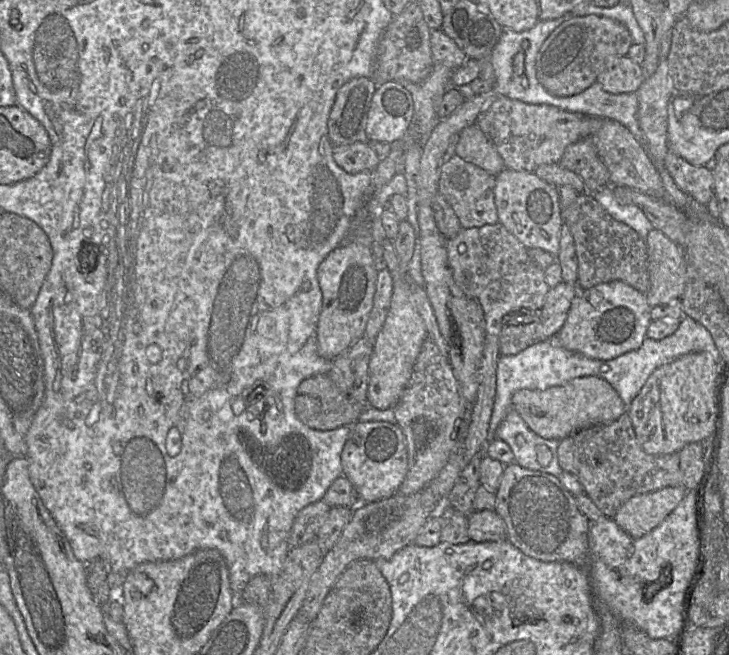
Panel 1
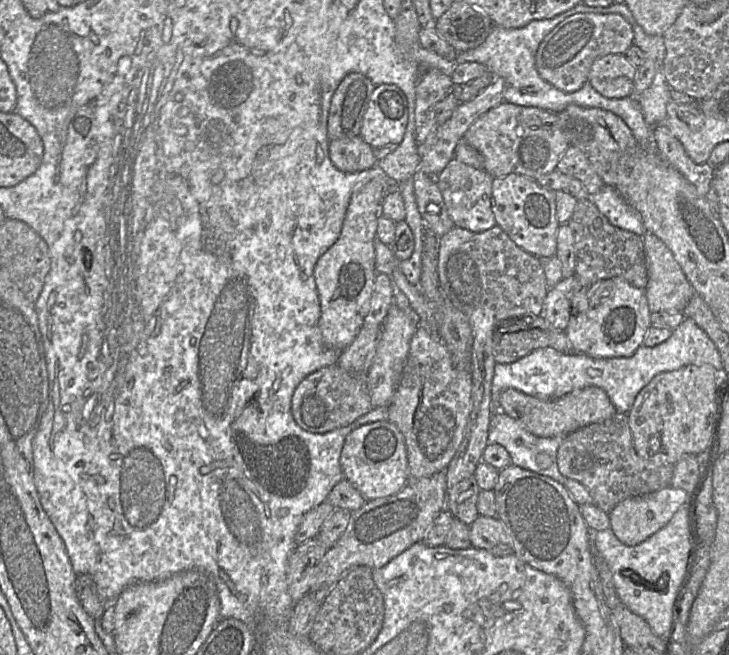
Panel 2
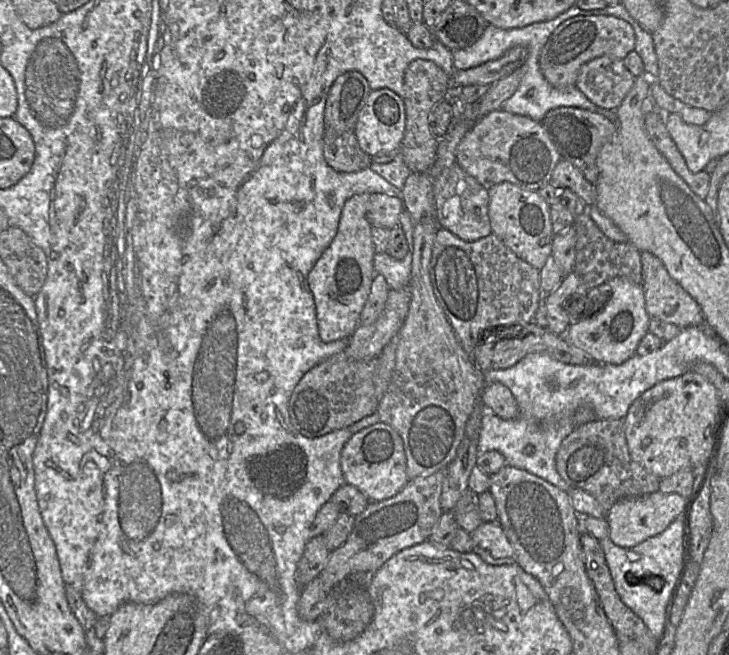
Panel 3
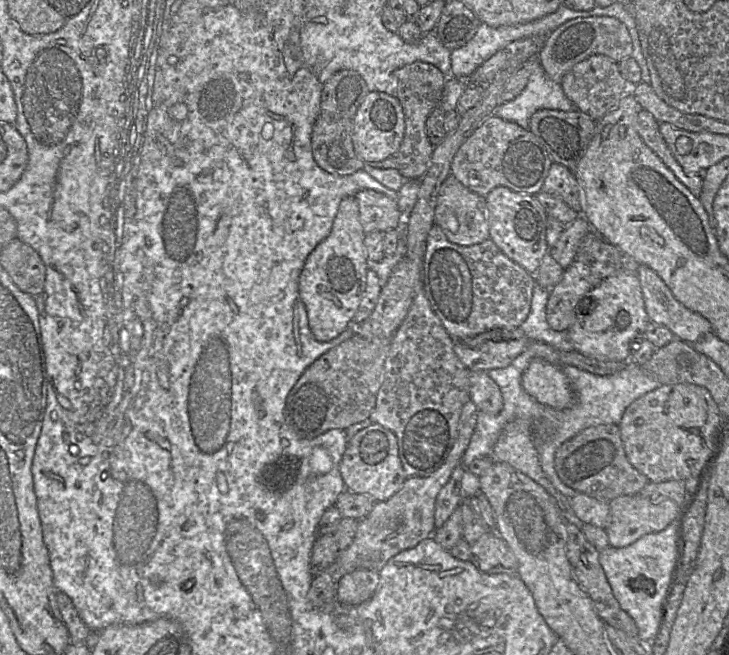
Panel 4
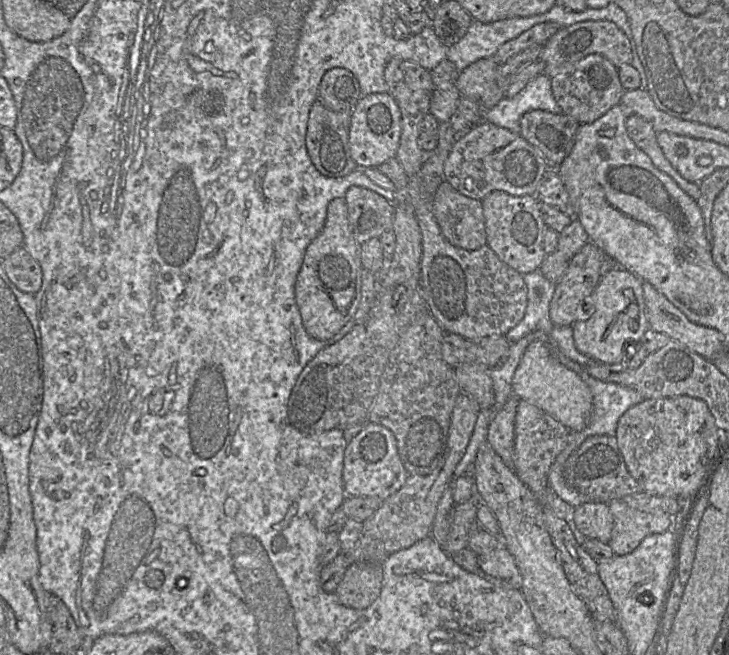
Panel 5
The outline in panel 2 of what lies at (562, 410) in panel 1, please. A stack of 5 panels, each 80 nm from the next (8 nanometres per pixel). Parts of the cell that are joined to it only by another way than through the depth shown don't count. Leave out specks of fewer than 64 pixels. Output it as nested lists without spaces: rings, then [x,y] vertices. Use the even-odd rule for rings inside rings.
[[[596,386],[577,389],[550,400],[541,400],[508,388],[500,394],[498,408],[539,437],[564,437],[586,425],[603,422],[617,413],[606,392]]]

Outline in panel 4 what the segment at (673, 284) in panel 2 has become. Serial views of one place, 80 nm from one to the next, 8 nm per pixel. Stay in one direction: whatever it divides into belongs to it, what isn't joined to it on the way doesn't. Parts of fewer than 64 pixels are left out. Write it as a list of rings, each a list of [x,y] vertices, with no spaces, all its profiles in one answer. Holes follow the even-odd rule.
[[[640,265],[637,276],[650,322],[666,327],[676,339],[689,344],[713,332],[709,321],[677,301],[667,285],[651,268]]]

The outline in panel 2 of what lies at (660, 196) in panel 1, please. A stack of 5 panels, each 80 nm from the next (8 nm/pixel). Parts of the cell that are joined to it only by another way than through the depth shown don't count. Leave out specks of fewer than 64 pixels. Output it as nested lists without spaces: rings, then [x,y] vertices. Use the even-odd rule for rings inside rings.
[[[575,105],[568,106],[558,114],[569,146],[580,149],[587,156],[604,186],[615,187],[619,175],[630,174],[641,157],[641,149],[621,118],[605,110]]]

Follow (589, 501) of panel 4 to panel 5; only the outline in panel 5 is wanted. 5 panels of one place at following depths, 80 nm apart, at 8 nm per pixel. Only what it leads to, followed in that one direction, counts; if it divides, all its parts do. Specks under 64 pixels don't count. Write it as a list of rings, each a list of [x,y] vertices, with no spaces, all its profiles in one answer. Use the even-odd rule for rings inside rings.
[[[585,502],[575,507],[574,521],[577,529],[587,538],[608,543],[614,519],[608,503]]]

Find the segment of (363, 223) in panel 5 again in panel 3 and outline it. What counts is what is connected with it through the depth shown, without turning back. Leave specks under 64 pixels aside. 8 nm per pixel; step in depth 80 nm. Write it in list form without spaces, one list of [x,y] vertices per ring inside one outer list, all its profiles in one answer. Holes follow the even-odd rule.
[[[372,193],[367,204],[366,218],[372,226],[392,229],[399,225],[399,217],[403,209],[401,198],[384,193]]]

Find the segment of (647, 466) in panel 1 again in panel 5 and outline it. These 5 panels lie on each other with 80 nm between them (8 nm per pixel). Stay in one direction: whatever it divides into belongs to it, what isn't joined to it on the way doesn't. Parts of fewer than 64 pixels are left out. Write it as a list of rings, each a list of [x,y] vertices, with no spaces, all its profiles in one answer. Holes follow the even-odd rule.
[[[593,435],[585,439],[566,460],[563,477],[569,486],[588,496],[591,502],[608,503],[641,492],[639,483],[627,470],[616,437],[612,435]]]

